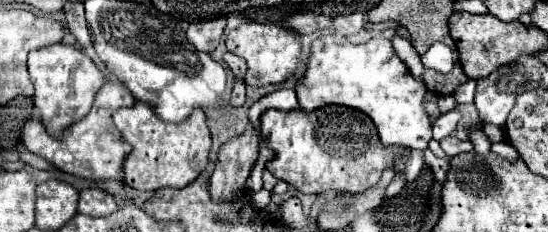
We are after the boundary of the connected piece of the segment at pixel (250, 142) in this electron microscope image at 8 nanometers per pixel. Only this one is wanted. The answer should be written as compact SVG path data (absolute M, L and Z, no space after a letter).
M248 123L240 137L224 143L218 151L218 161L210 177L210 195L214 201L230 201L242 189L258 159L258 129Z

